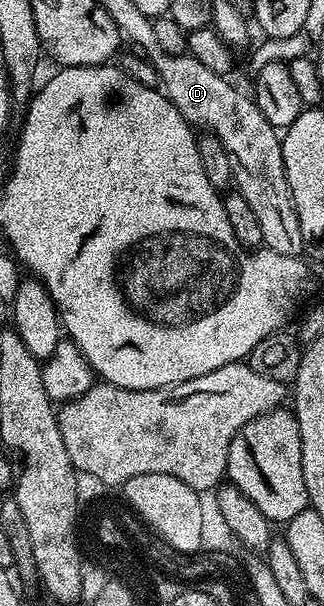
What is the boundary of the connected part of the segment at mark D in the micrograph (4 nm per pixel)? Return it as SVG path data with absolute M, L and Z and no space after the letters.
M156 41L147 45L147 57L159 73L162 92L181 111L192 127L212 133L225 147L233 167L234 188L249 203L257 224L261 226L263 245L286 257L302 258L305 253L301 223L297 219L291 188L283 162L283 143L280 130L274 129L261 115L257 103L250 96L238 93L222 73L209 71L187 53L169 55L161 51Z

